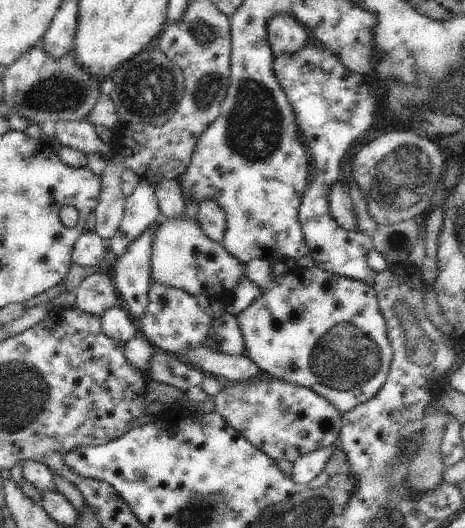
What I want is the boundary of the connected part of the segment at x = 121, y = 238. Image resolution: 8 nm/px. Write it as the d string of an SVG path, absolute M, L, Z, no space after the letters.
M139 180L135 191L126 198L119 229L108 241L111 254L118 258L123 255L134 239L156 221L158 214L161 214L161 210L155 189Z

